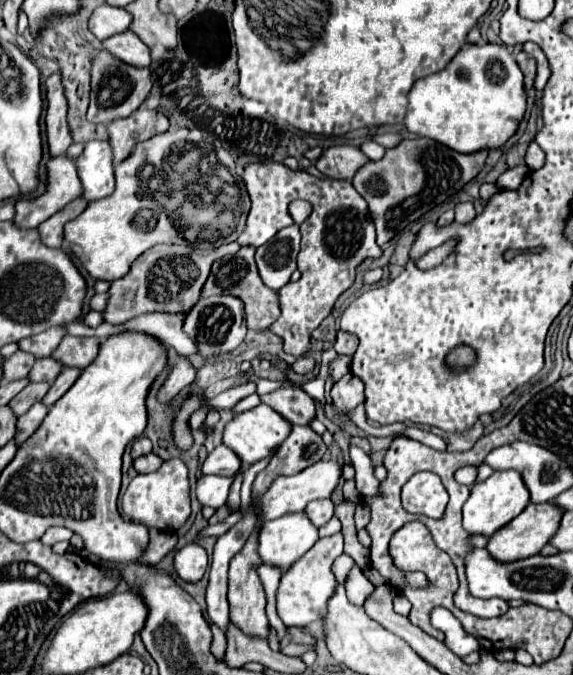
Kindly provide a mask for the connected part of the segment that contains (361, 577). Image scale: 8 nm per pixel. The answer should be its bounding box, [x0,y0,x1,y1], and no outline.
[345,564,373,606]

